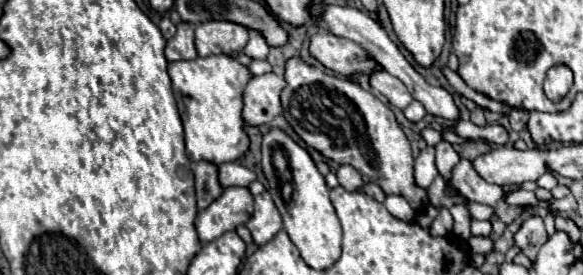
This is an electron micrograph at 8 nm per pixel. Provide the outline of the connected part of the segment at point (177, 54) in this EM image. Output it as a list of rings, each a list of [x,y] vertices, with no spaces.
[[[181,21],[177,25],[177,33],[173,39],[167,41],[165,47],[165,57],[169,61],[179,61],[179,59],[195,59],[197,51],[195,51],[195,41],[193,41],[193,33],[195,33],[195,25]]]

